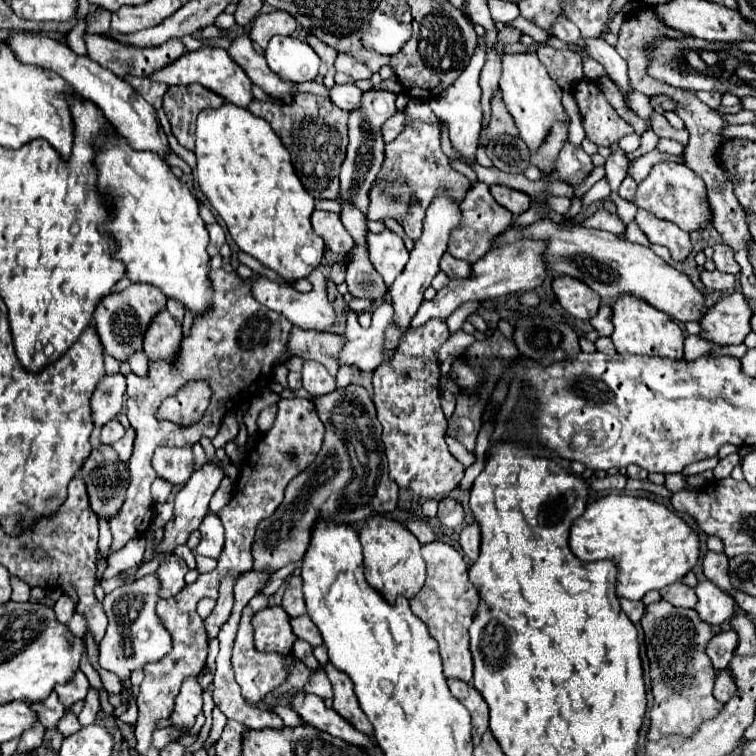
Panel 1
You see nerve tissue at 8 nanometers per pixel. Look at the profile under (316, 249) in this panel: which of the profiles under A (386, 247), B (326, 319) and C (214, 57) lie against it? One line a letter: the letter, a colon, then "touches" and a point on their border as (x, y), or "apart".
A: apart
B: touches (312, 270)
C: touches (235, 104)

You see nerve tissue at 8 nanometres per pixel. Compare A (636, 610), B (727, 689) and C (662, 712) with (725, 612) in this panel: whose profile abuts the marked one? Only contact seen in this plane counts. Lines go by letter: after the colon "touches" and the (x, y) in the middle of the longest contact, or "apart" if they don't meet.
A: apart
B: apart
C: touches (702, 619)

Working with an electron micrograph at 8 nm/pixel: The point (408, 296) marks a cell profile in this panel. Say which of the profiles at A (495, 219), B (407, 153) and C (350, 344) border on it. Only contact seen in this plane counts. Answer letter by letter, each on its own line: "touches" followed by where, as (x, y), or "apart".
A: touches (453, 228)
B: touches (427, 208)
C: touches (387, 328)

